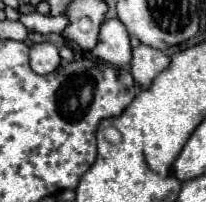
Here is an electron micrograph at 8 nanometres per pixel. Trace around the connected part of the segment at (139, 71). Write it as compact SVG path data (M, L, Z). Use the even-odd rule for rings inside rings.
M140 44L138 48L132 50L132 62L130 62L130 72L140 90L150 88L152 80L170 66L170 56L164 54L162 50L156 50L152 46Z

